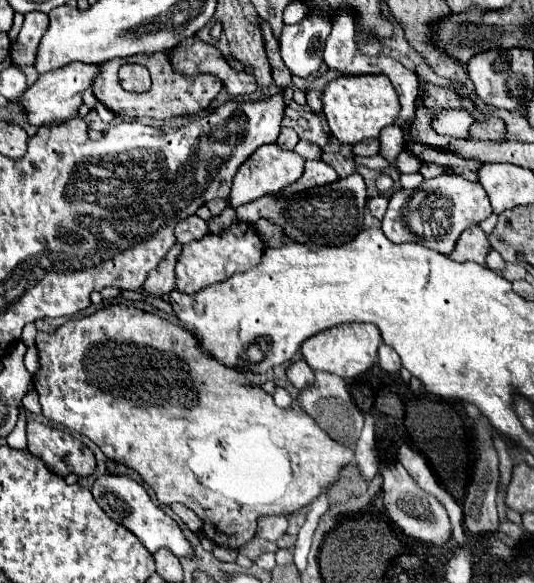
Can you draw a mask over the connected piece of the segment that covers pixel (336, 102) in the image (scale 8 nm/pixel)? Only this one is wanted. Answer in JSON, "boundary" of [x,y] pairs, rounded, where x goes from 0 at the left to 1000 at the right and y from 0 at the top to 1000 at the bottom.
{"boundary":[[[639,129],[612,142],[601,163],[601,177],[620,232],[646,249],[665,249],[680,238],[710,235],[713,221],[725,211],[736,211],[747,197],[743,160],[721,129]]]}

